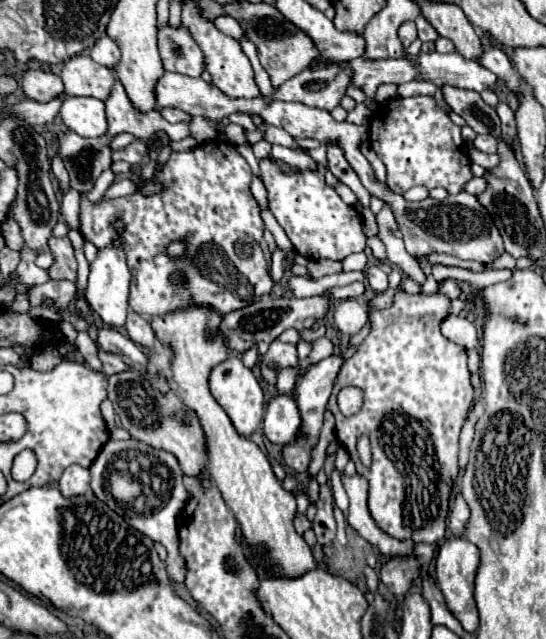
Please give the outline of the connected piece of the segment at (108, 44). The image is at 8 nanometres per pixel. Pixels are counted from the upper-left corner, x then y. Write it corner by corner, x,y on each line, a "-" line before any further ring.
104,36
104,38
100,38
100,40
92,46
90,58
92,58
94,62
106,66
106,68
112,68
112,66
116,66
116,60
120,60
120,48
114,44
112,38

